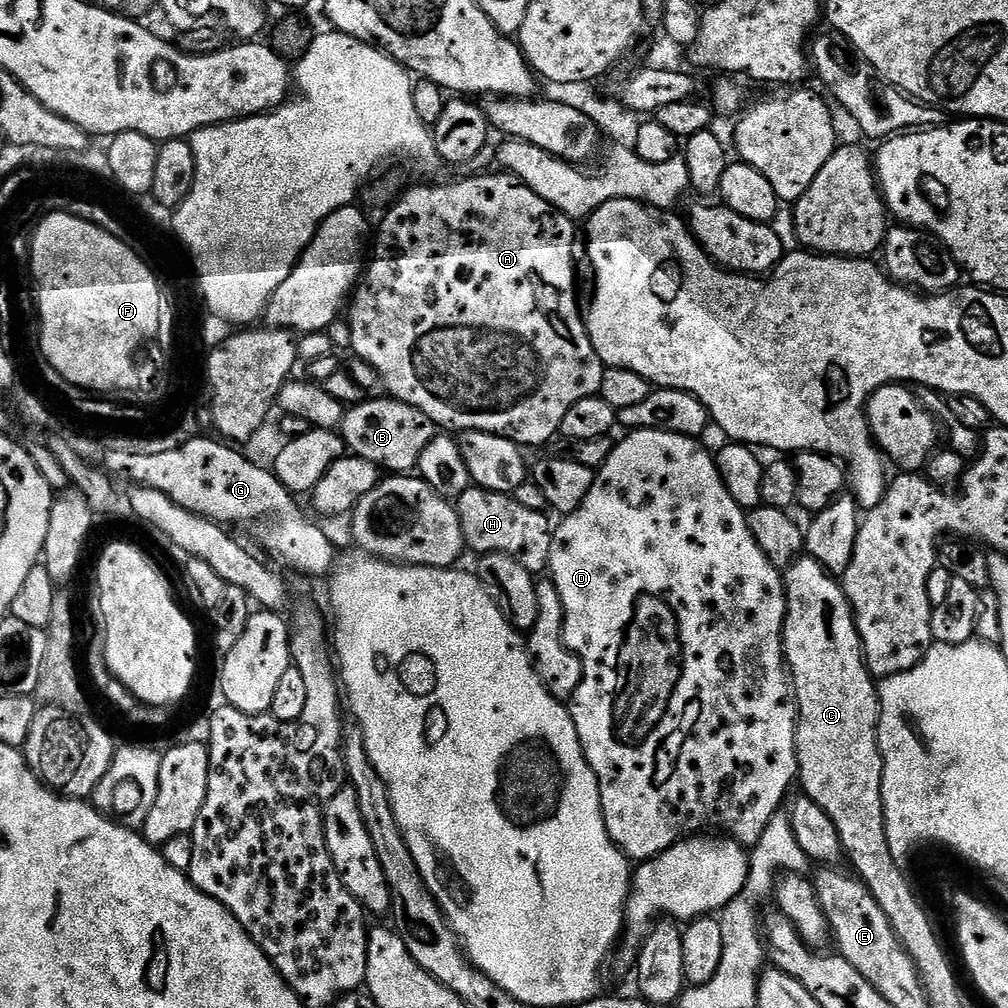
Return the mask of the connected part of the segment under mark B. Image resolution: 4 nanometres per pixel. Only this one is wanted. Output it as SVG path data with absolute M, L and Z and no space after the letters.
M391 398L351 405L345 411L338 431L351 455L376 465L388 474L411 473L420 463L422 450L426 450L428 443L438 434L436 423L426 418L422 410Z

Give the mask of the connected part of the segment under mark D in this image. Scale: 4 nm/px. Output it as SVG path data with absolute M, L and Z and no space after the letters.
M638 428L629 431L625 436L628 437L621 444L619 441L613 447L610 458L606 458L604 465L596 472L596 480L590 486L590 494L586 494L582 506L578 506L578 510L567 513L561 519L564 521L555 525L552 534L547 571L550 573L551 582L556 588L560 605L564 611L564 646L580 659L580 665L584 668L582 682L578 686L578 690L574 690L571 701L567 705L568 713L572 716L574 730L578 730L578 738L584 751L584 757L588 759L588 764L594 770L594 774L600 783L600 801L602 802L602 814L606 822L606 830L612 841L616 843L617 848L628 857L629 861L652 860L658 854L665 852L670 846L677 844L679 840L703 833L705 830L723 834L725 837L735 840L737 844L741 844L746 850L751 850L760 841L762 834L766 834L766 826L770 822L770 818L774 818L781 811L782 805L789 795L788 787L794 784L798 776L796 767L796 705L790 699L790 677L784 662L784 619L786 618L784 578L781 569L775 568L766 558L766 554L762 554L758 542L754 542L754 538L748 529L748 518L745 509L740 508L738 502L734 502L734 498L730 498L730 490L726 490L726 486L722 482L715 455L711 451L708 453L700 445L701 441L699 439L683 436L677 432L667 432L661 428Z

